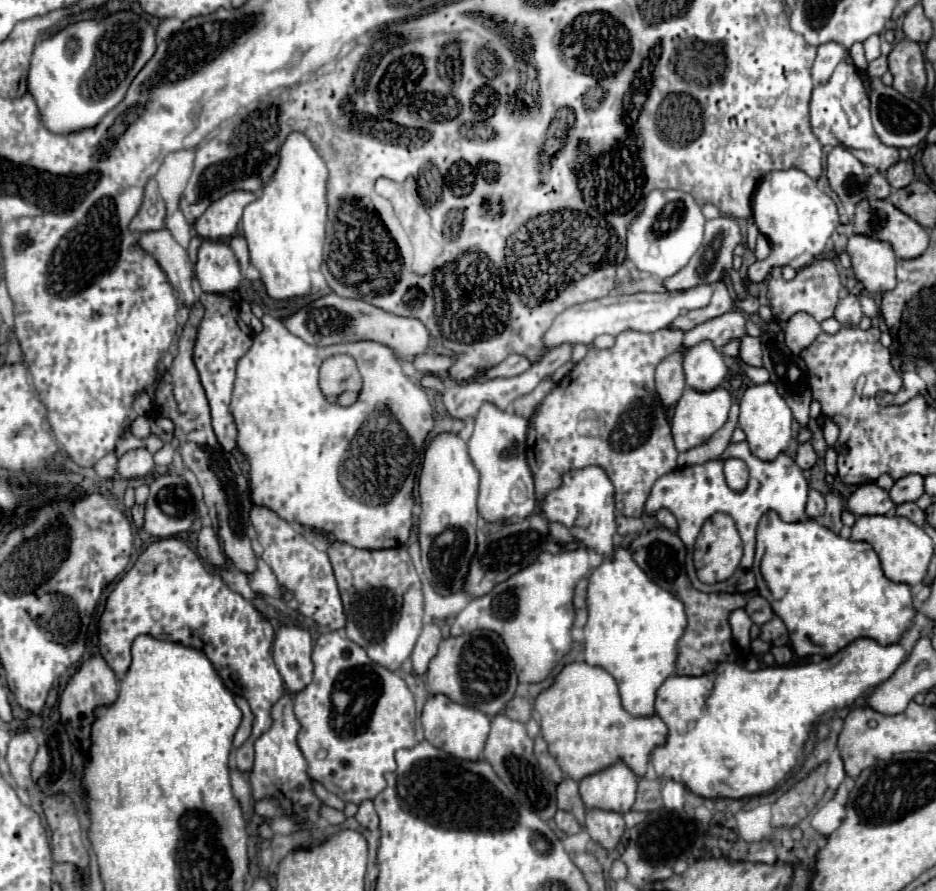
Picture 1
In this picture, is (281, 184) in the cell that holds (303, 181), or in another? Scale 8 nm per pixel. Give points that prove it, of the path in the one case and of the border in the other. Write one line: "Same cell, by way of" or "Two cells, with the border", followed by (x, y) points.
Same cell, by way of (293, 182)

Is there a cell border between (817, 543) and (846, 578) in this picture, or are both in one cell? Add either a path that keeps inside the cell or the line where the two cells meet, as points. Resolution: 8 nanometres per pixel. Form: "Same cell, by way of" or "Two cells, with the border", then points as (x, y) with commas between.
Same cell, by way of (835, 580)

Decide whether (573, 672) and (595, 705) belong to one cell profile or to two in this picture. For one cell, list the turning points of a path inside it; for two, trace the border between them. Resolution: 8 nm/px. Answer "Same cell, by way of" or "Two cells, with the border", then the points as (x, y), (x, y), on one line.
Same cell, by way of (591, 687)

